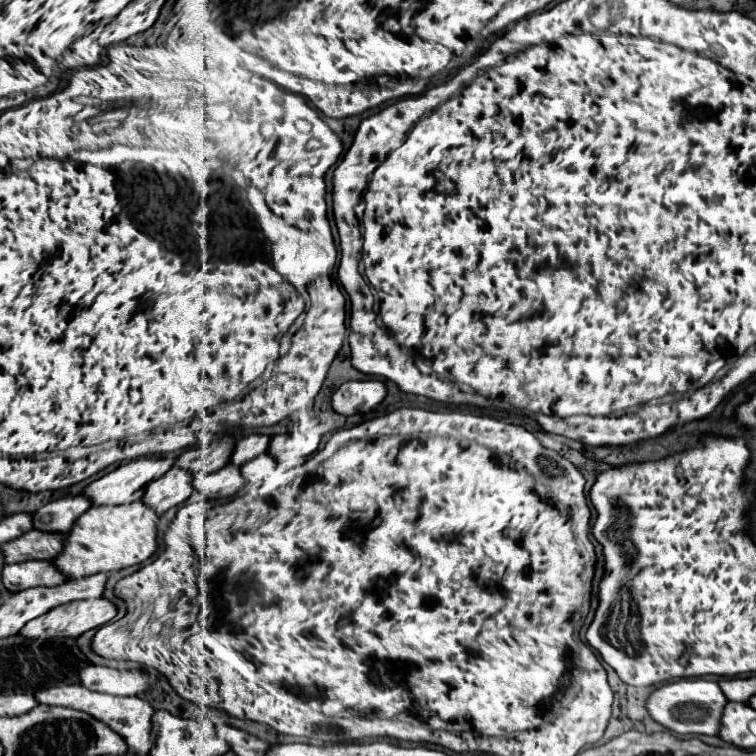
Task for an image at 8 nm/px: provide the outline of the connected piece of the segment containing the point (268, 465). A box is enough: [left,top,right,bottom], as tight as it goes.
[240,454,276,482]

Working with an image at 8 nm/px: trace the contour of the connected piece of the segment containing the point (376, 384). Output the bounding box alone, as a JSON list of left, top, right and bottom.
[332,380,386,414]

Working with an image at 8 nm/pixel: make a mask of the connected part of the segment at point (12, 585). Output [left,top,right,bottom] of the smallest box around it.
[2,560,66,592]

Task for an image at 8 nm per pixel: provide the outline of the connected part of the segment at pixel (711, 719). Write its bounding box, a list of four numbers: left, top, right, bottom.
[646,678,726,736]

